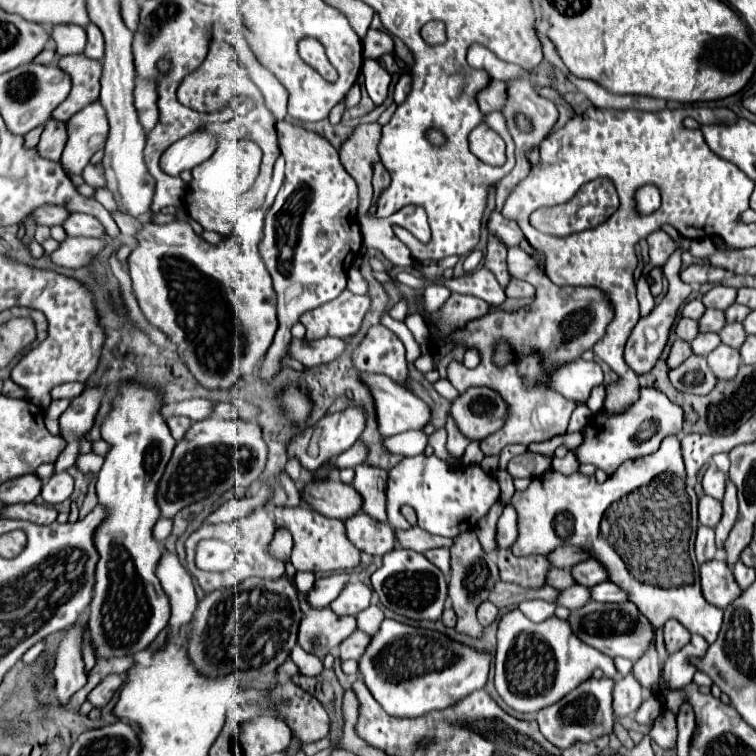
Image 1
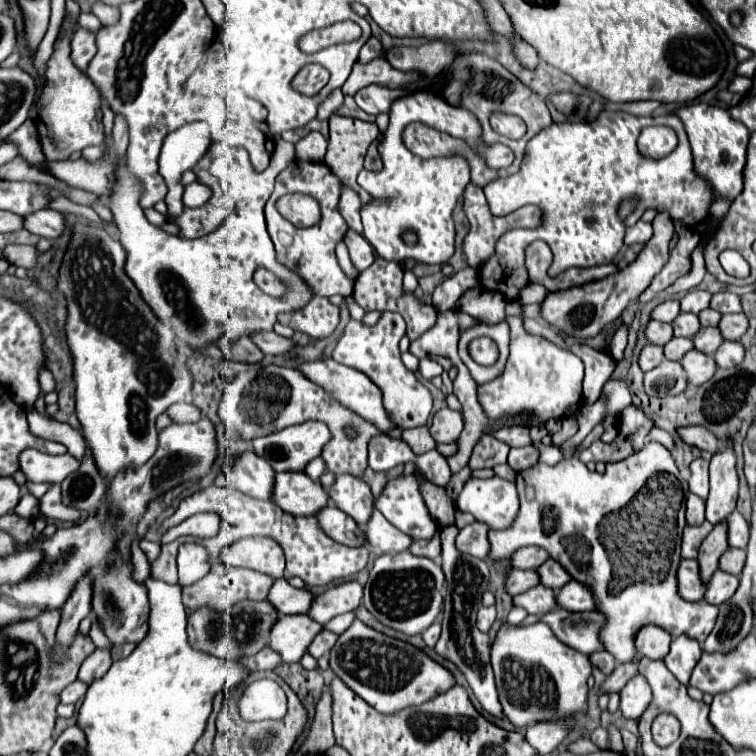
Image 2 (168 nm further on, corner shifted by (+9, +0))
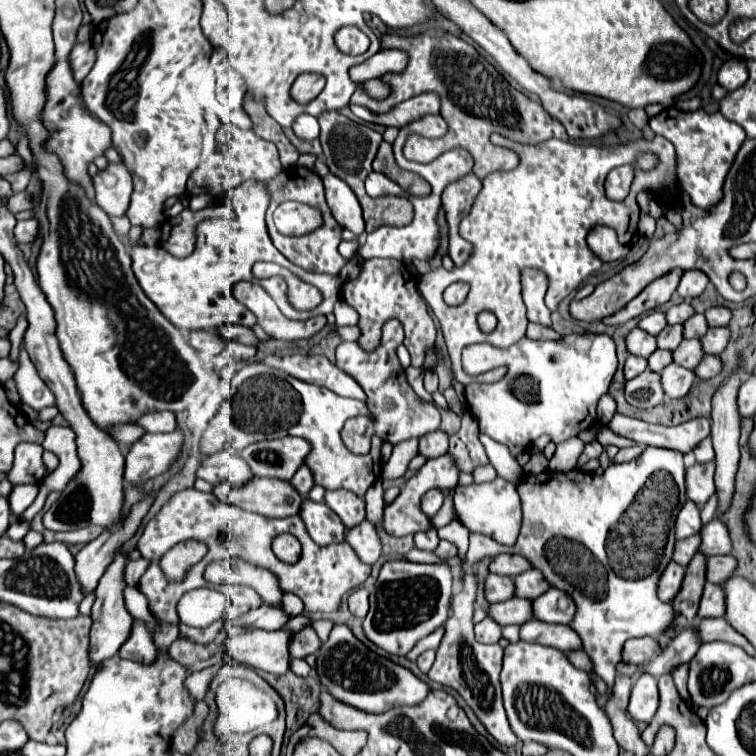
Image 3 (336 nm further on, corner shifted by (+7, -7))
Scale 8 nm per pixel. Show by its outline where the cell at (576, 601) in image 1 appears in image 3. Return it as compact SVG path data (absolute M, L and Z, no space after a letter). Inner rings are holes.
M509 598L499 604L491 604L489 616L497 620L497 624L507 626L507 624L525 624L533 618L533 604L531 600L525 598Z

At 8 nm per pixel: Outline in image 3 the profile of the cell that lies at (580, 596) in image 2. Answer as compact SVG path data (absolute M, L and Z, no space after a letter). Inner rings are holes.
M557 588L547 590L539 598L533 600L533 618L551 622L551 624L569 624L577 612L573 598L567 592Z

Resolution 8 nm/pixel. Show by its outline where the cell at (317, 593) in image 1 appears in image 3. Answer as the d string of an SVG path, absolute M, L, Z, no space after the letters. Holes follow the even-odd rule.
M263 604L243 616L239 616L237 620L231 620L223 626L223 632L231 634L237 632L237 626L241 628L263 628L263 630L279 630L285 628L285 624L291 620L291 616L281 608L281 606L273 606L273 604Z

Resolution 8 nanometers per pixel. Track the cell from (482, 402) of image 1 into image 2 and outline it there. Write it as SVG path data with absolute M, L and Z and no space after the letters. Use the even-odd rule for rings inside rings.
M445 407L433 415L429 433L437 443L453 443L463 431L463 415Z

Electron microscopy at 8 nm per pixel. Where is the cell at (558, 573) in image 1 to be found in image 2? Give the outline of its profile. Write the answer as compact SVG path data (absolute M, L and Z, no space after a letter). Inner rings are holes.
M513 569L507 579L505 579L505 591L509 595L519 595L525 593L527 589L539 585L539 575L535 571L521 571L521 569Z

